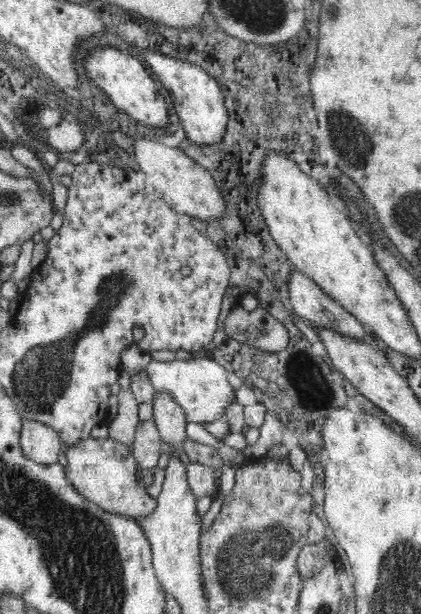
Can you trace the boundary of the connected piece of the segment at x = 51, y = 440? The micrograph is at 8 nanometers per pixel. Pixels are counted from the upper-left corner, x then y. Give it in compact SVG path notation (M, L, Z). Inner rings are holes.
M22 419L20 434L26 458L39 464L57 465L62 443L54 429L39 421Z

